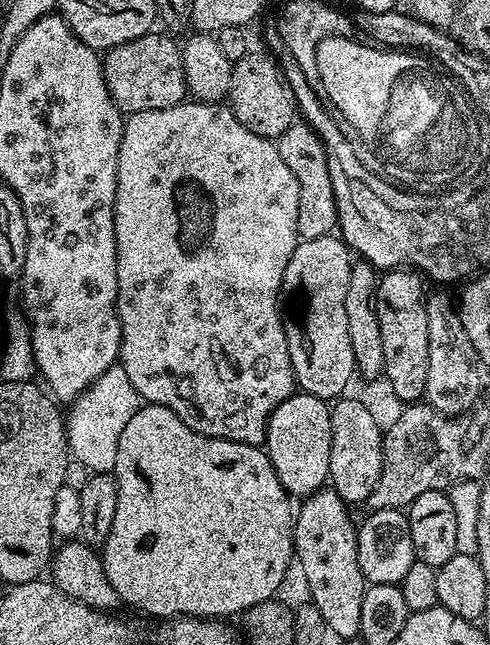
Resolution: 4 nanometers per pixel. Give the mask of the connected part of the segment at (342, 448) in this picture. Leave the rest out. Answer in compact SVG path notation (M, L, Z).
M337 399L331 405L332 441L328 478L331 488L344 499L345 504L355 506L368 501L374 486L378 486L378 478L382 474L384 432L375 414L362 401L348 399Z

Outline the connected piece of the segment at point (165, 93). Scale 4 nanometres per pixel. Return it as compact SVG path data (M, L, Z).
M156 35L134 38L122 46L109 48L103 57L106 86L110 90L110 98L120 107L121 113L131 114L142 110L169 108L175 104L185 103L189 95L188 83L184 77L181 45L175 44L172 41L175 39L171 35Z

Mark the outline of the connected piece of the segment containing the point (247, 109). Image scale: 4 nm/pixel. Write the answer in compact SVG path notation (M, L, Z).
M249 50L243 58L233 63L232 85L226 100L238 122L242 122L242 126L246 126L250 134L258 134L270 141L275 141L298 120L295 90L284 77L283 70L264 52Z

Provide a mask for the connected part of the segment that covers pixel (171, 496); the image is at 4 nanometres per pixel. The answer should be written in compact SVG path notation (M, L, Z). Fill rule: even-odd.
M145 403L123 428L122 438L118 438L114 475L118 490L118 510L114 510L114 526L110 526L110 534L102 549L102 559L106 578L110 578L110 586L118 590L125 605L129 604L140 612L149 612L155 618L194 616L202 620L219 620L232 618L228 616L239 617L250 606L263 600L271 600L279 593L276 591L279 590L288 567L291 564L293 567L294 564L294 504L282 482L278 482L278 474L263 447L223 440L217 436L203 436L190 430L190 426L186 426L186 422L182 422L182 418L174 414L174 410Z

